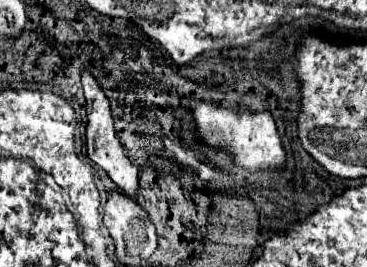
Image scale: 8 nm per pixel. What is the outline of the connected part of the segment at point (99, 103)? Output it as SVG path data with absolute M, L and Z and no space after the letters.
M81 70L81 86L83 86L85 98L87 98L87 120L89 120L87 122L87 132L85 132L87 156L109 174L109 178L117 184L119 190L123 190L127 196L135 196L135 192L139 188L139 170L127 158L127 150L121 146L121 142L115 134L115 124L113 124L113 118L111 118L109 100L105 96L105 92L99 88L97 80L91 76L89 70Z

